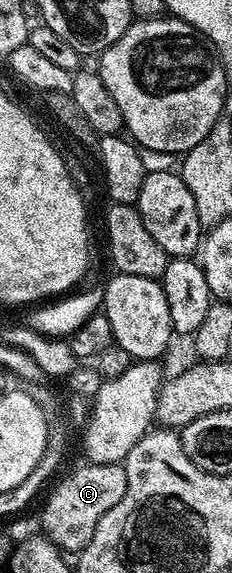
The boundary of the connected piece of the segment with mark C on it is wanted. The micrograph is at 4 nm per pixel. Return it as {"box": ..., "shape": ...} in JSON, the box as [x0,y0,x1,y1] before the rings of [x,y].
{"box":[40,463,126,553],"shape":[[[89,463],[76,467],[65,479],[55,480],[56,488],[48,495],[40,511],[40,527],[43,538],[49,539],[61,552],[79,553],[94,537],[98,521],[122,501],[126,494],[126,469],[123,463]]]}

